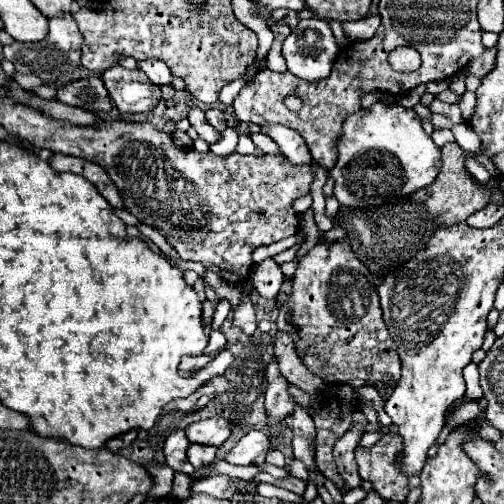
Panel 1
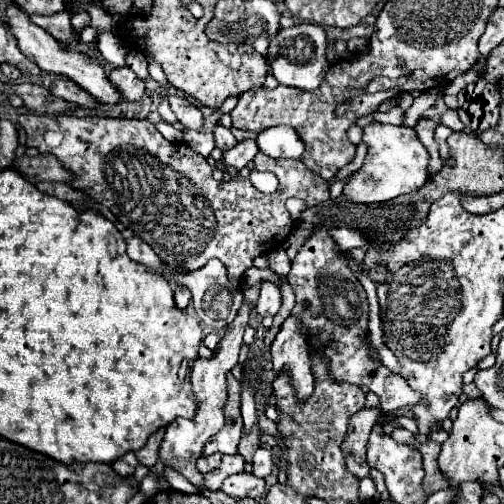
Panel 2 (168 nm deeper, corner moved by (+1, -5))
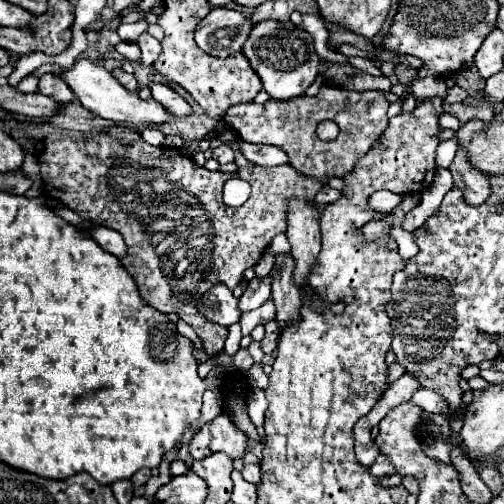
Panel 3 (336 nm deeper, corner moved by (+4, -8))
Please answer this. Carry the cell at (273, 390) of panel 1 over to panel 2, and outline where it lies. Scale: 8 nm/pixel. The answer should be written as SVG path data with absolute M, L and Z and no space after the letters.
M290 315L282 323L270 351L272 351L272 363L274 363L276 375L282 369L288 369L298 397L308 397L314 389L314 377L310 373L308 343L298 323L300 319Z

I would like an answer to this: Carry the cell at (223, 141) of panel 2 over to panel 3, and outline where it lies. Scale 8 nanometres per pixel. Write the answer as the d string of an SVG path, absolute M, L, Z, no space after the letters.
M221 144L213 150L213 158L219 162L219 164L227 164L227 162L233 162L233 150L231 146L227 144Z

